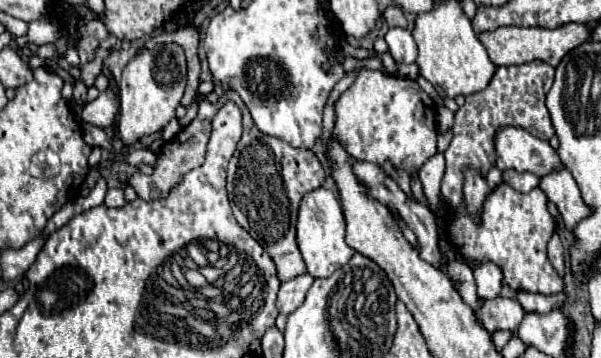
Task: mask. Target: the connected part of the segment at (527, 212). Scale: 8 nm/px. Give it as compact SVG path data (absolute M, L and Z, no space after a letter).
M446 172L442 180L442 198L448 206L450 218L446 220L446 240L470 262L486 264L494 262L502 268L502 284L510 284L514 290L526 290L534 294L558 294L562 292L562 278L552 268L546 256L546 244L556 228L554 218L548 212L548 198L540 188L534 188L528 194L520 194L508 184L494 188L478 216L472 216L466 210L462 198L462 182L456 172Z

